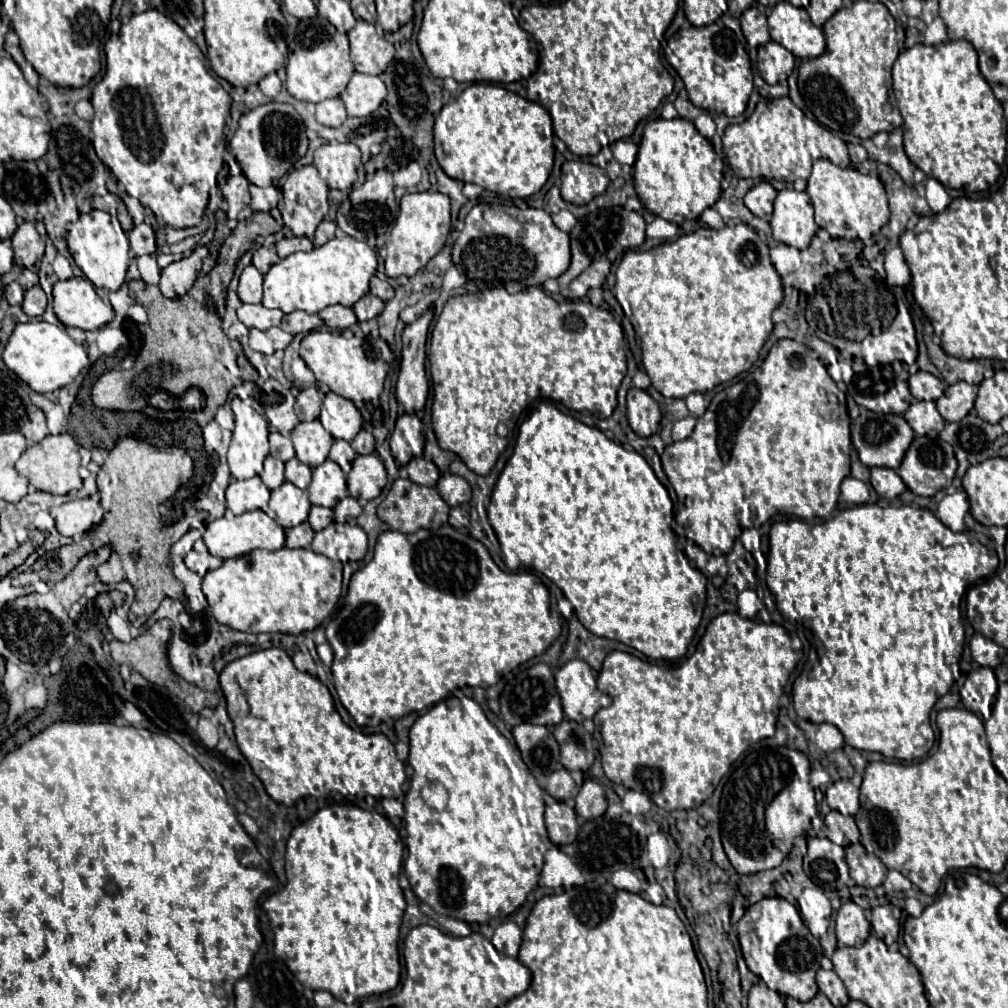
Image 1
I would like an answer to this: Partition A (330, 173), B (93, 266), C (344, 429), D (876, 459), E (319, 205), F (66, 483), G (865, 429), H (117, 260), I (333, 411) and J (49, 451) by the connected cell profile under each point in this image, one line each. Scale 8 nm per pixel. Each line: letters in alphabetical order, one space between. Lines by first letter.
A
B H
C I
D G
E
F J

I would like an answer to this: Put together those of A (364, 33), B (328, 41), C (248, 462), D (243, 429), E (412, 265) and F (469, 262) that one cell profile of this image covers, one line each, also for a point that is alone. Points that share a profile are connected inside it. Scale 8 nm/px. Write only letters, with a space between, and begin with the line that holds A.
A
B
C D
E
F

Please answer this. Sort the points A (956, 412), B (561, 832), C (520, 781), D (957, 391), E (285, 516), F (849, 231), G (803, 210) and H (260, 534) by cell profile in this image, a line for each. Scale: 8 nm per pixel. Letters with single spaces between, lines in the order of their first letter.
A D
B
C
E
F
G
H

